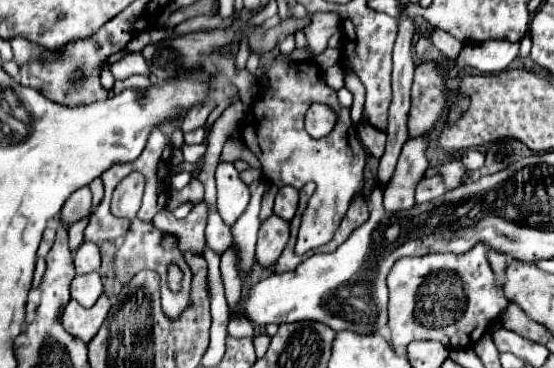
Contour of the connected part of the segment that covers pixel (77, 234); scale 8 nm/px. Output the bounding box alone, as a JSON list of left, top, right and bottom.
[68,216,88,250]

